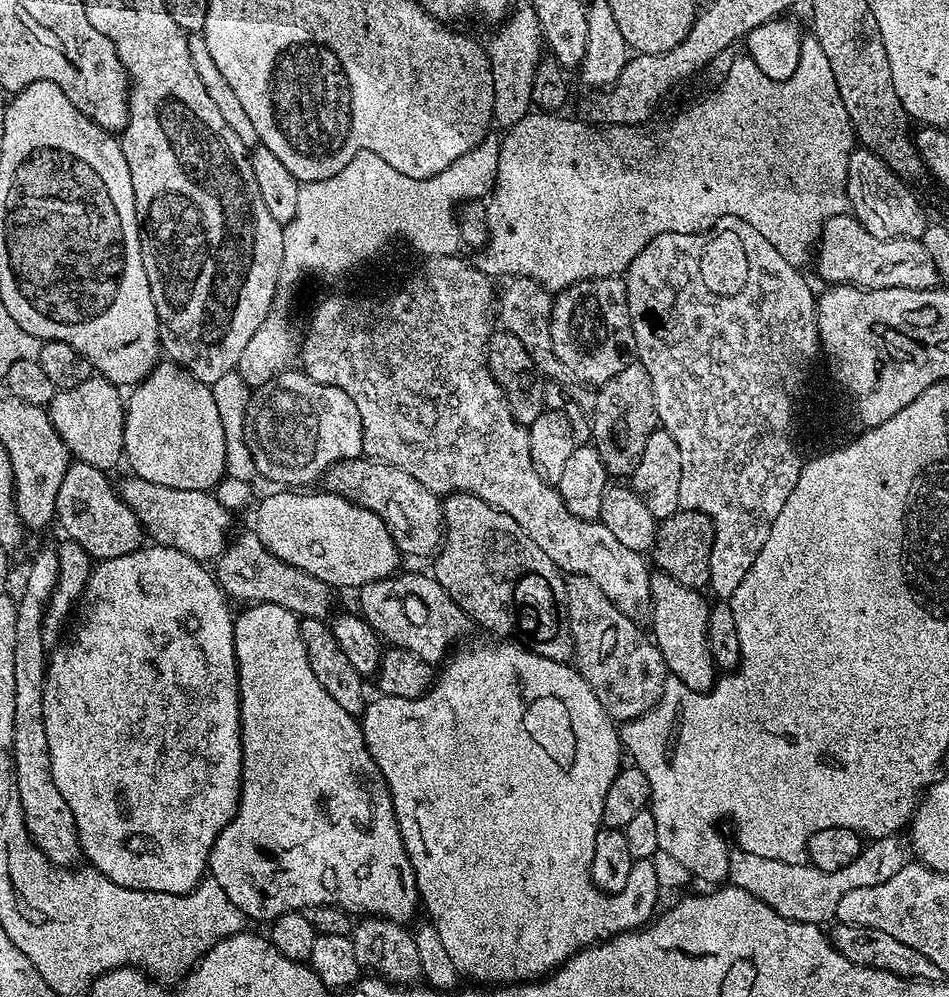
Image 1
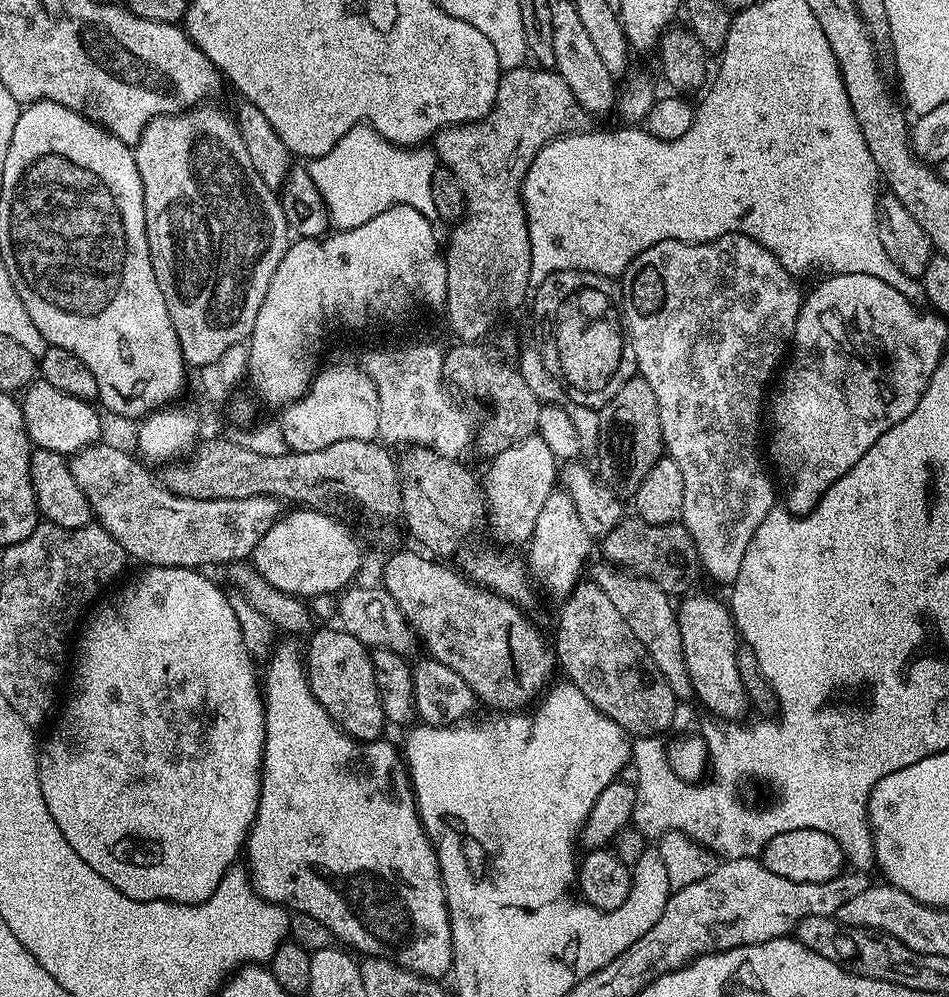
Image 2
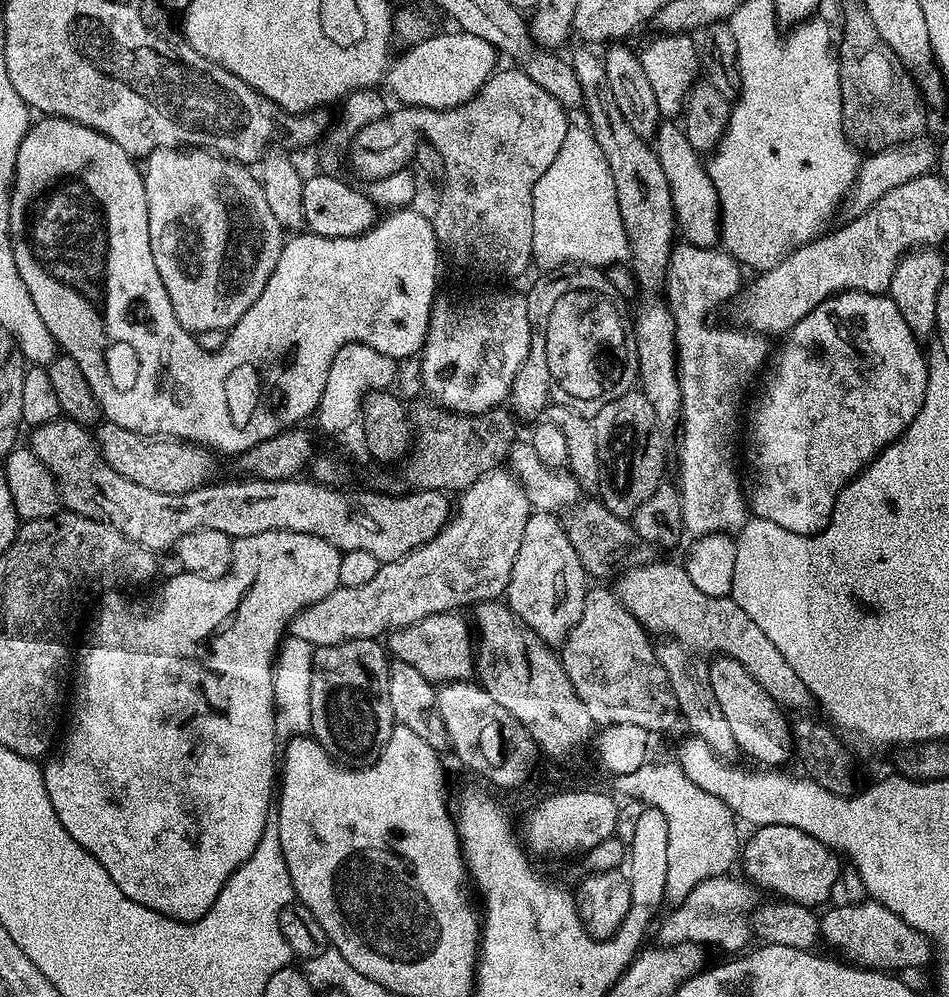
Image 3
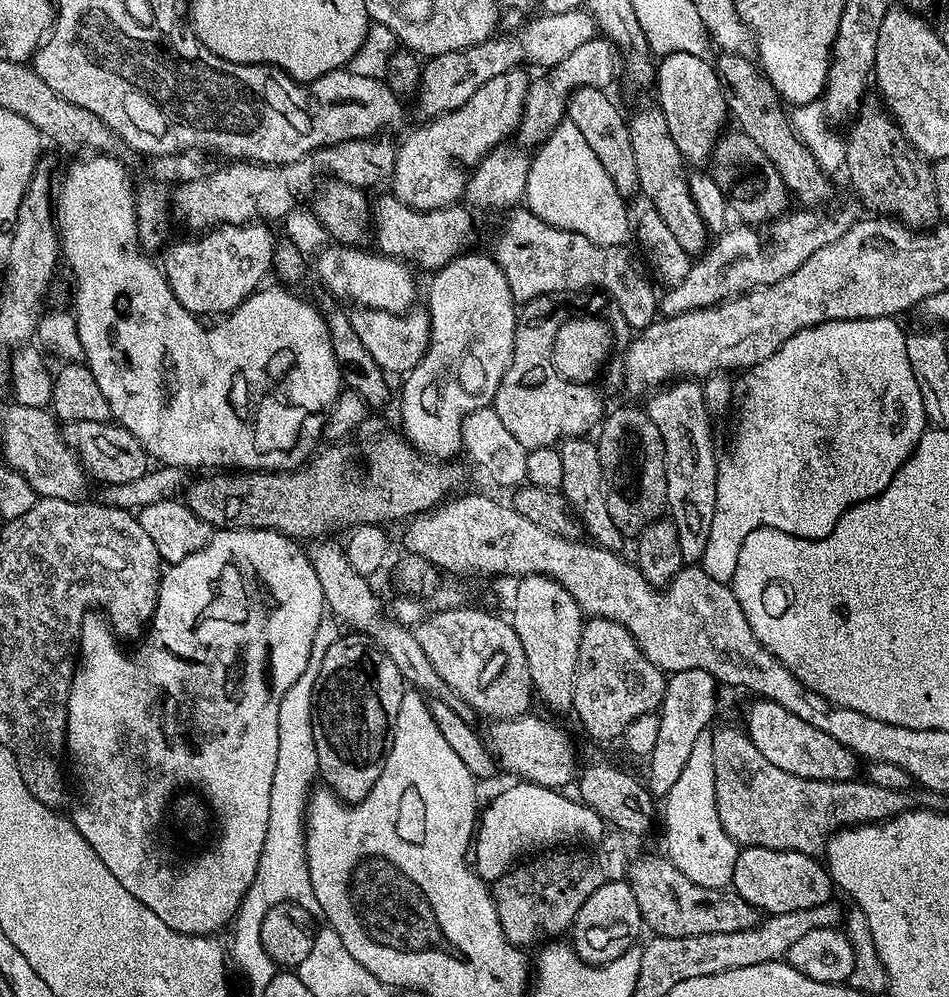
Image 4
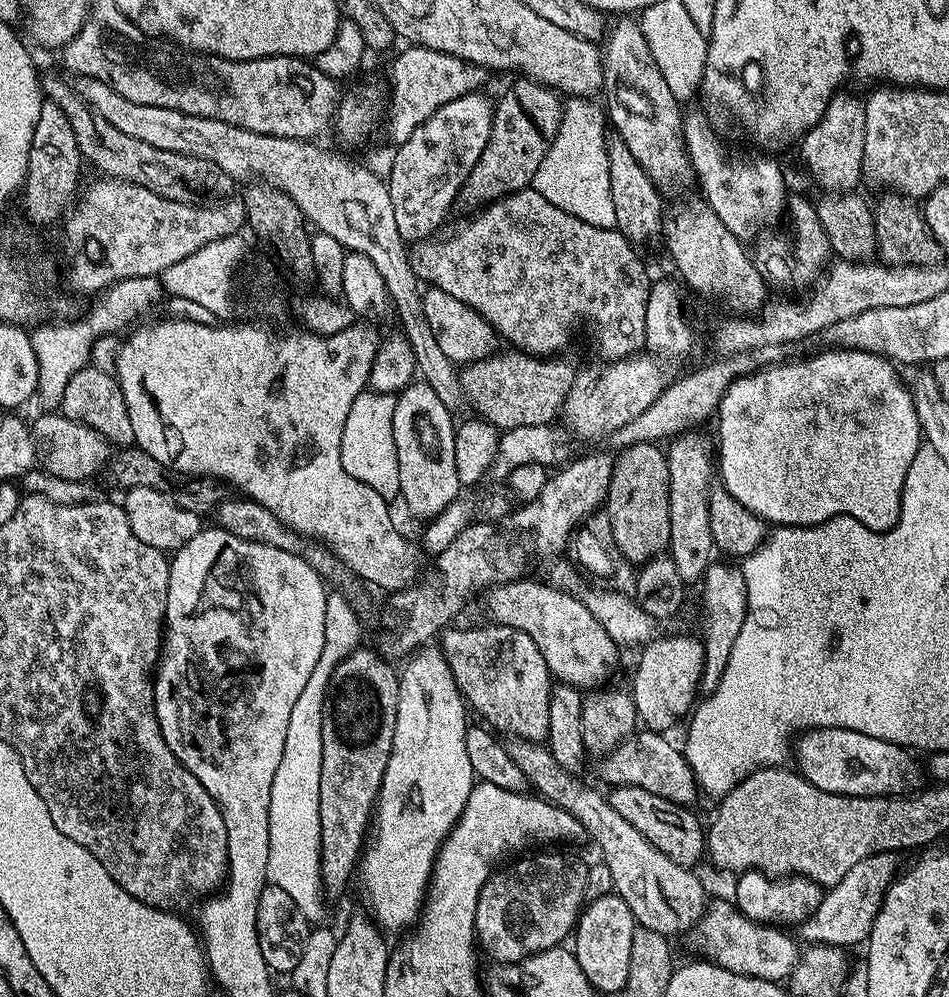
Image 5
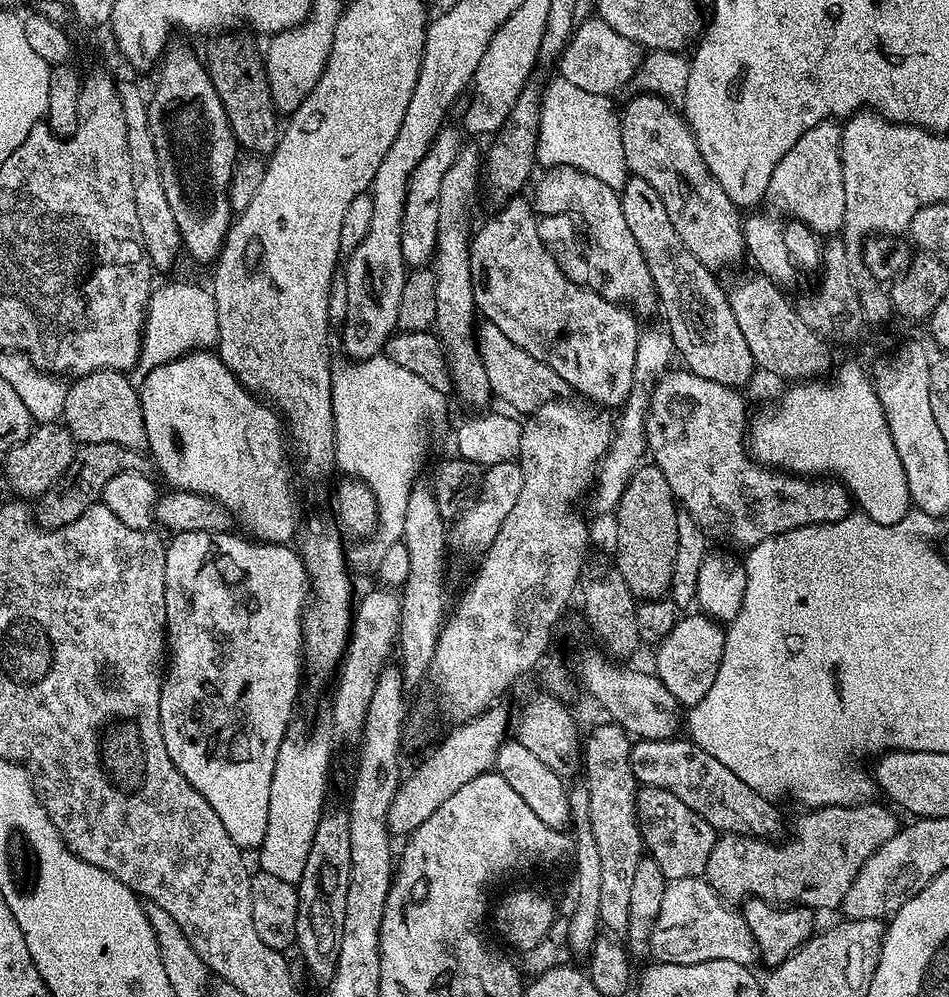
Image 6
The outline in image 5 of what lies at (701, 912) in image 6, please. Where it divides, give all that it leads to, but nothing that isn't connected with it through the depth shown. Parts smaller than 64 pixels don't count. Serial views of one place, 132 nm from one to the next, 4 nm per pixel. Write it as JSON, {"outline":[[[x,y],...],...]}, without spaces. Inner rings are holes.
{"outline":[[[724,900],[709,903],[704,917],[694,929],[696,944],[704,951],[705,961],[729,968],[736,974],[763,980],[787,981],[800,961],[801,945],[791,940],[783,927],[772,922],[757,922],[740,913],[735,903]],[[781,928],[781,929],[780,929]],[[796,944],[797,945],[796,945]]]}

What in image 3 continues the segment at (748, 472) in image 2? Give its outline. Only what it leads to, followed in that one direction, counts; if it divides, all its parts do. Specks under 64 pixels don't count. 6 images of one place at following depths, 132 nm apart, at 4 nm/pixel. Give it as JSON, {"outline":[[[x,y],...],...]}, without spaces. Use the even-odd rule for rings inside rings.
{"outline":[[[687,242],[673,247],[668,259],[668,269],[664,275],[663,295],[668,309],[676,323],[676,358],[680,373],[680,501],[682,502],[682,522],[689,537],[709,536],[715,532],[739,533],[750,519],[750,509],[742,487],[742,476],[736,473],[736,431],[742,428],[740,403],[748,383],[756,376],[756,371],[768,356],[769,337],[749,330],[744,326],[719,328],[708,321],[708,312],[716,312],[724,303],[731,301],[741,291],[740,272],[742,265],[735,256],[719,247],[699,248]]]}

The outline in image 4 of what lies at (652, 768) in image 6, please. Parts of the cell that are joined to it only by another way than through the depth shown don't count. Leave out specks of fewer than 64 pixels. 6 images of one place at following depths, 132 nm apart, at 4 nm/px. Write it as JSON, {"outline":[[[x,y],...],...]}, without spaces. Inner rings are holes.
{"outline":[[[525,714],[514,716],[510,720],[493,719],[486,732],[486,747],[504,768],[521,781],[557,790],[567,789],[567,784],[577,779],[576,748],[572,740],[560,728],[555,728],[548,720],[540,716]]]}

